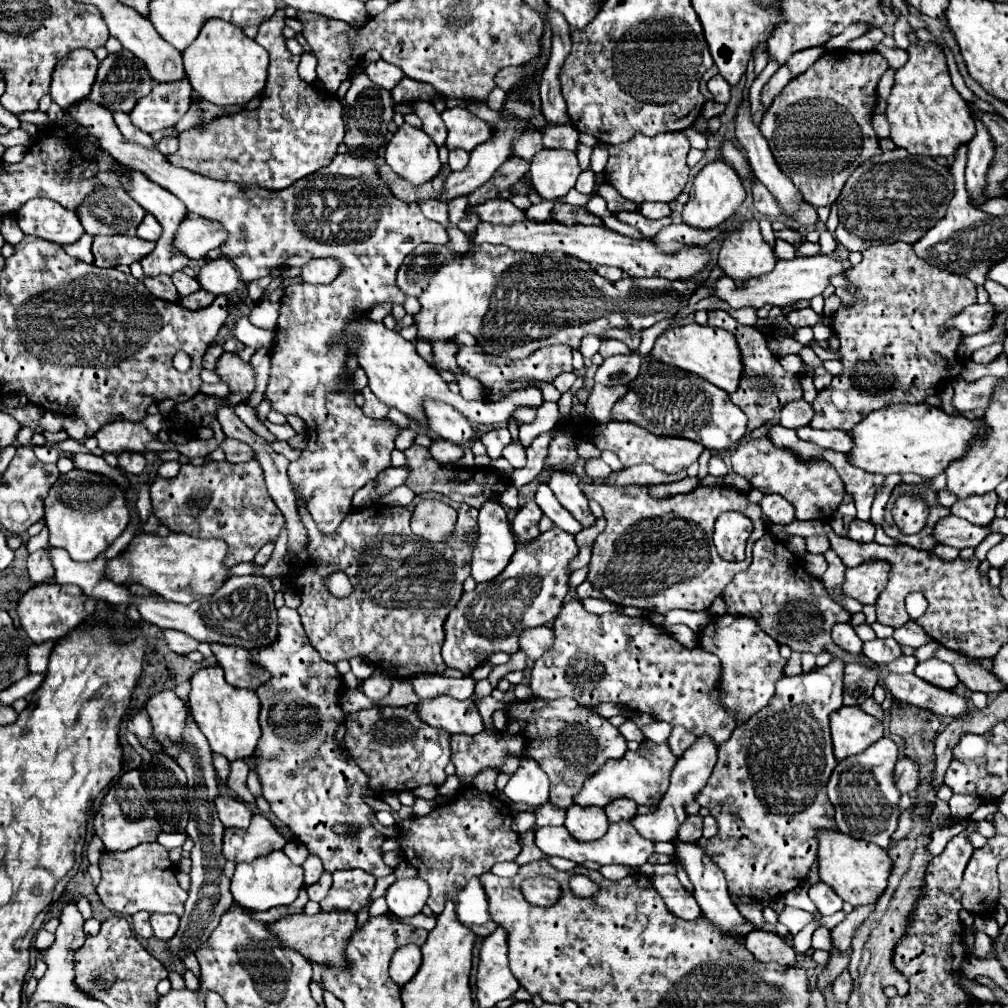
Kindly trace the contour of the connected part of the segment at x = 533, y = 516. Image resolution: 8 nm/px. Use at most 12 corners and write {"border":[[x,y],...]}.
{"border":[[528,501],[514,517],[514,533],[522,541],[540,535],[538,521],[544,513]]}

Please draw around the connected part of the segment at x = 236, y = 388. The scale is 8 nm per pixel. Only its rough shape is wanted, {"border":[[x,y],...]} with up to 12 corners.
{"border":[[236,353],[218,359],[216,373],[230,385],[236,405],[256,389],[254,367]]}

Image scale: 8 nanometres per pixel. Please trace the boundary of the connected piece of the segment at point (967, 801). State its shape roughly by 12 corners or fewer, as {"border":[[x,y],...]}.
{"border":[[954,793],[952,817],[968,819],[982,801],[976,793]]}

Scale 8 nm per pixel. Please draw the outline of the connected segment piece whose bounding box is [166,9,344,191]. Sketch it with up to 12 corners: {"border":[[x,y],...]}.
{"border":[[284,11],[258,109],[178,135],[166,159],[280,191],[328,165],[342,105],[296,73]]}

